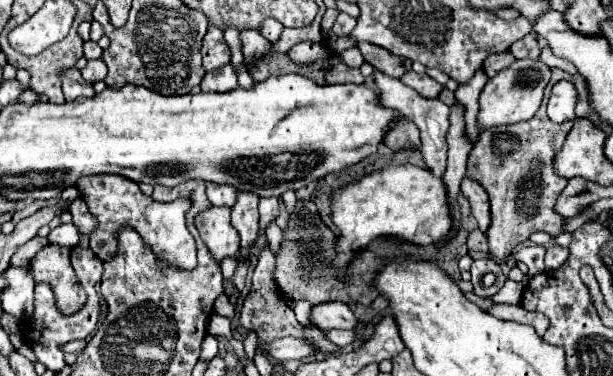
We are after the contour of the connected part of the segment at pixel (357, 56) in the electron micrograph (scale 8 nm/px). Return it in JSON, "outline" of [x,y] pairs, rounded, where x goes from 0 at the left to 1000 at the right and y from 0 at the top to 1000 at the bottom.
{"outline":[[[582,128],[563,133],[556,149],[560,149],[560,165],[563,165],[566,176],[573,176],[573,181],[586,181],[586,176],[592,170],[592,149],[589,149],[589,138],[586,138]]]}

